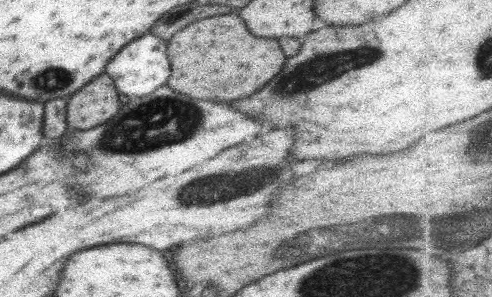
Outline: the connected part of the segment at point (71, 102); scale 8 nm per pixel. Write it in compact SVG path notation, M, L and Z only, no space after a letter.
M98 75L88 85L80 87L76 93L70 95L66 105L67 127L96 127L116 115L120 105L116 88L112 87L108 75Z

